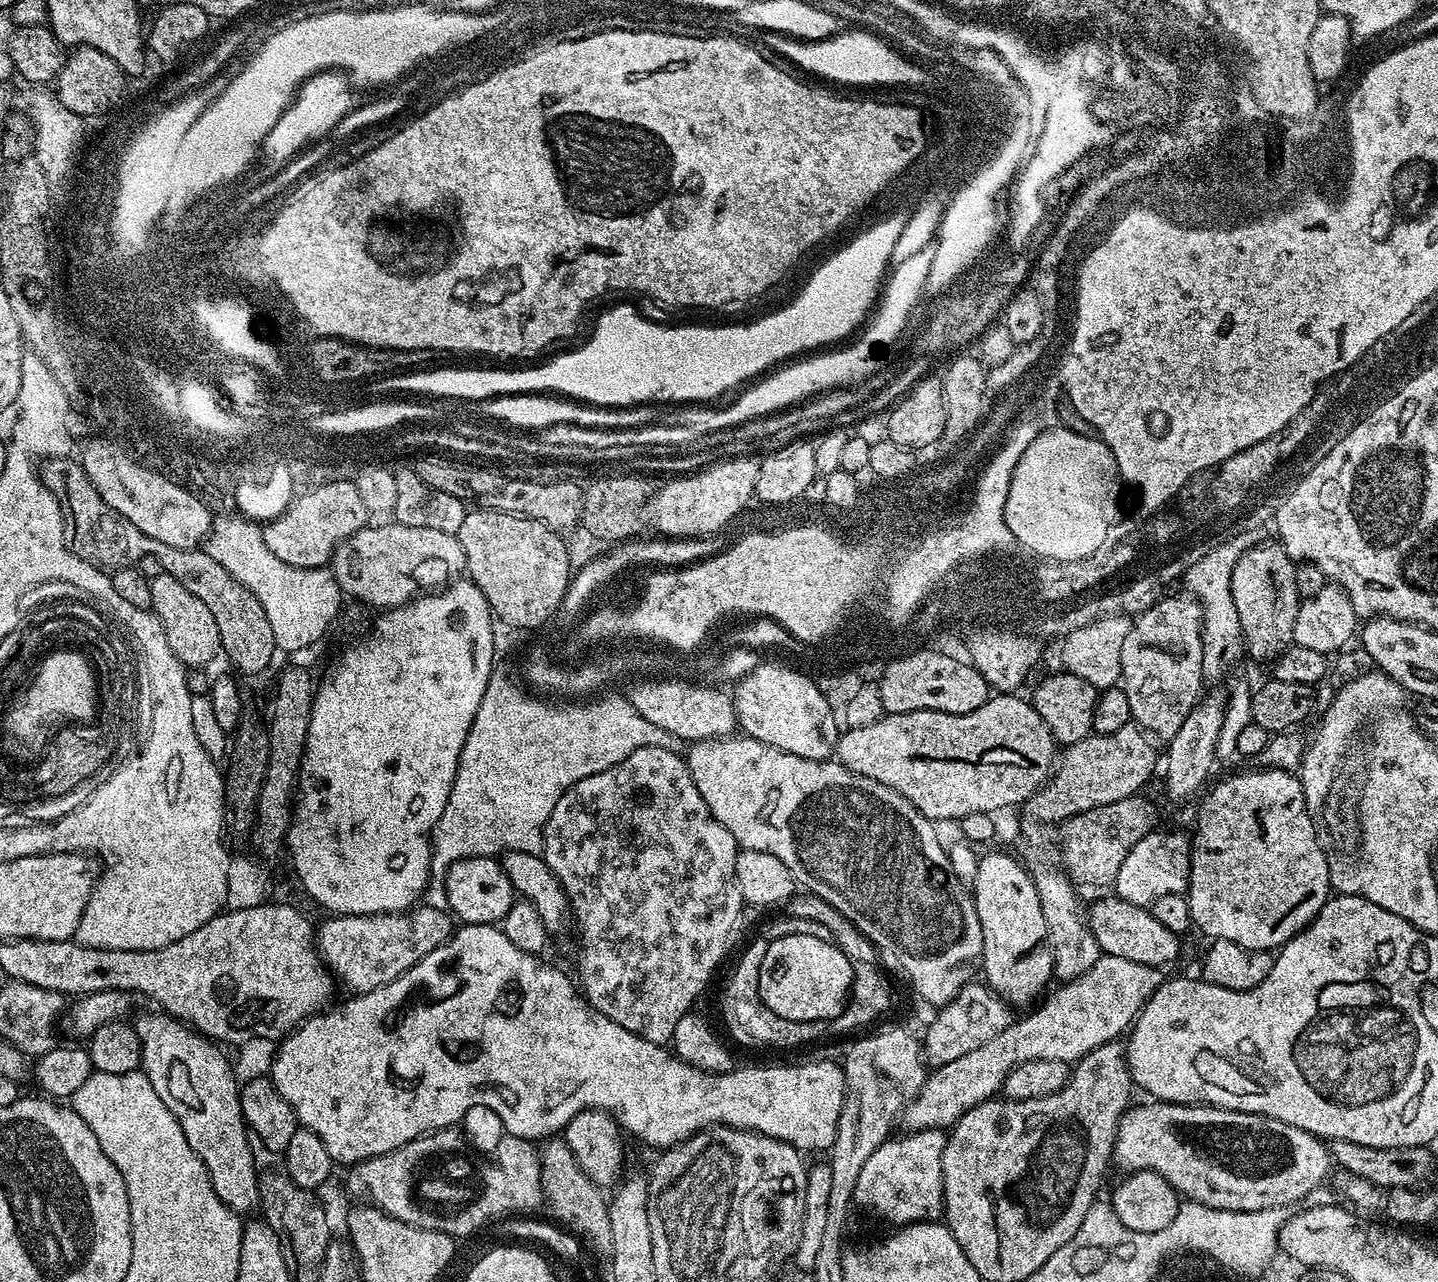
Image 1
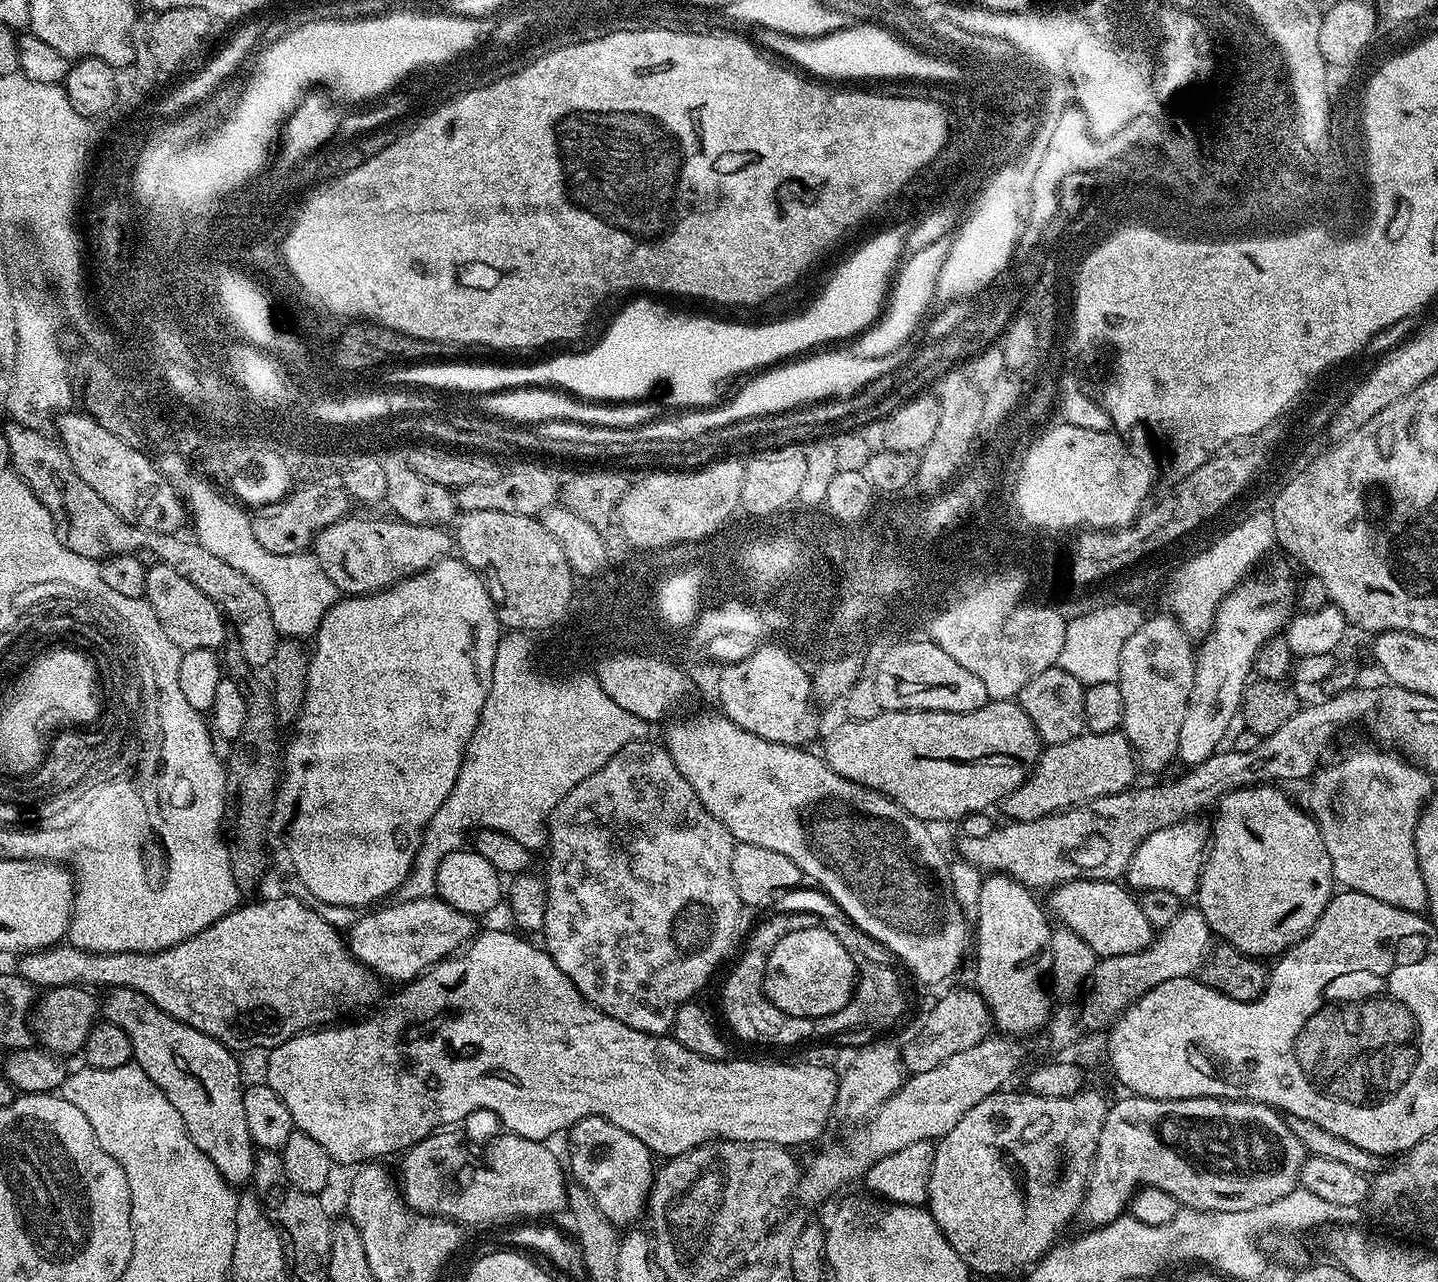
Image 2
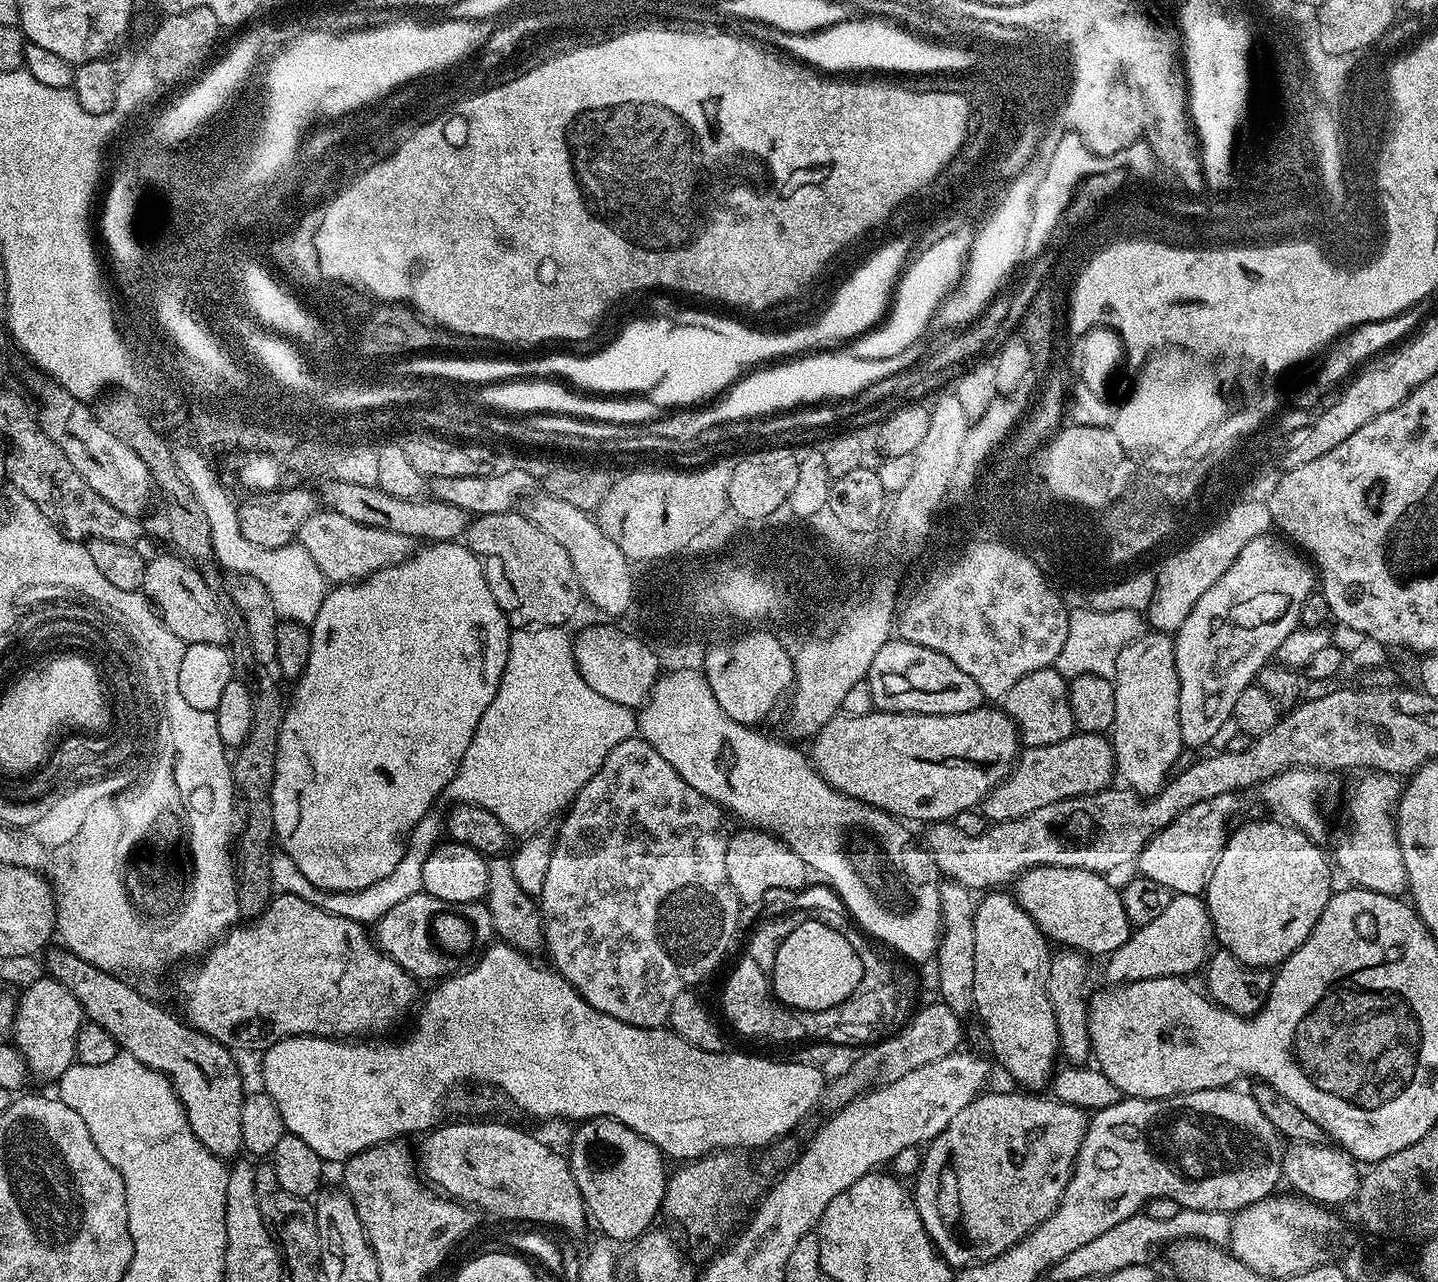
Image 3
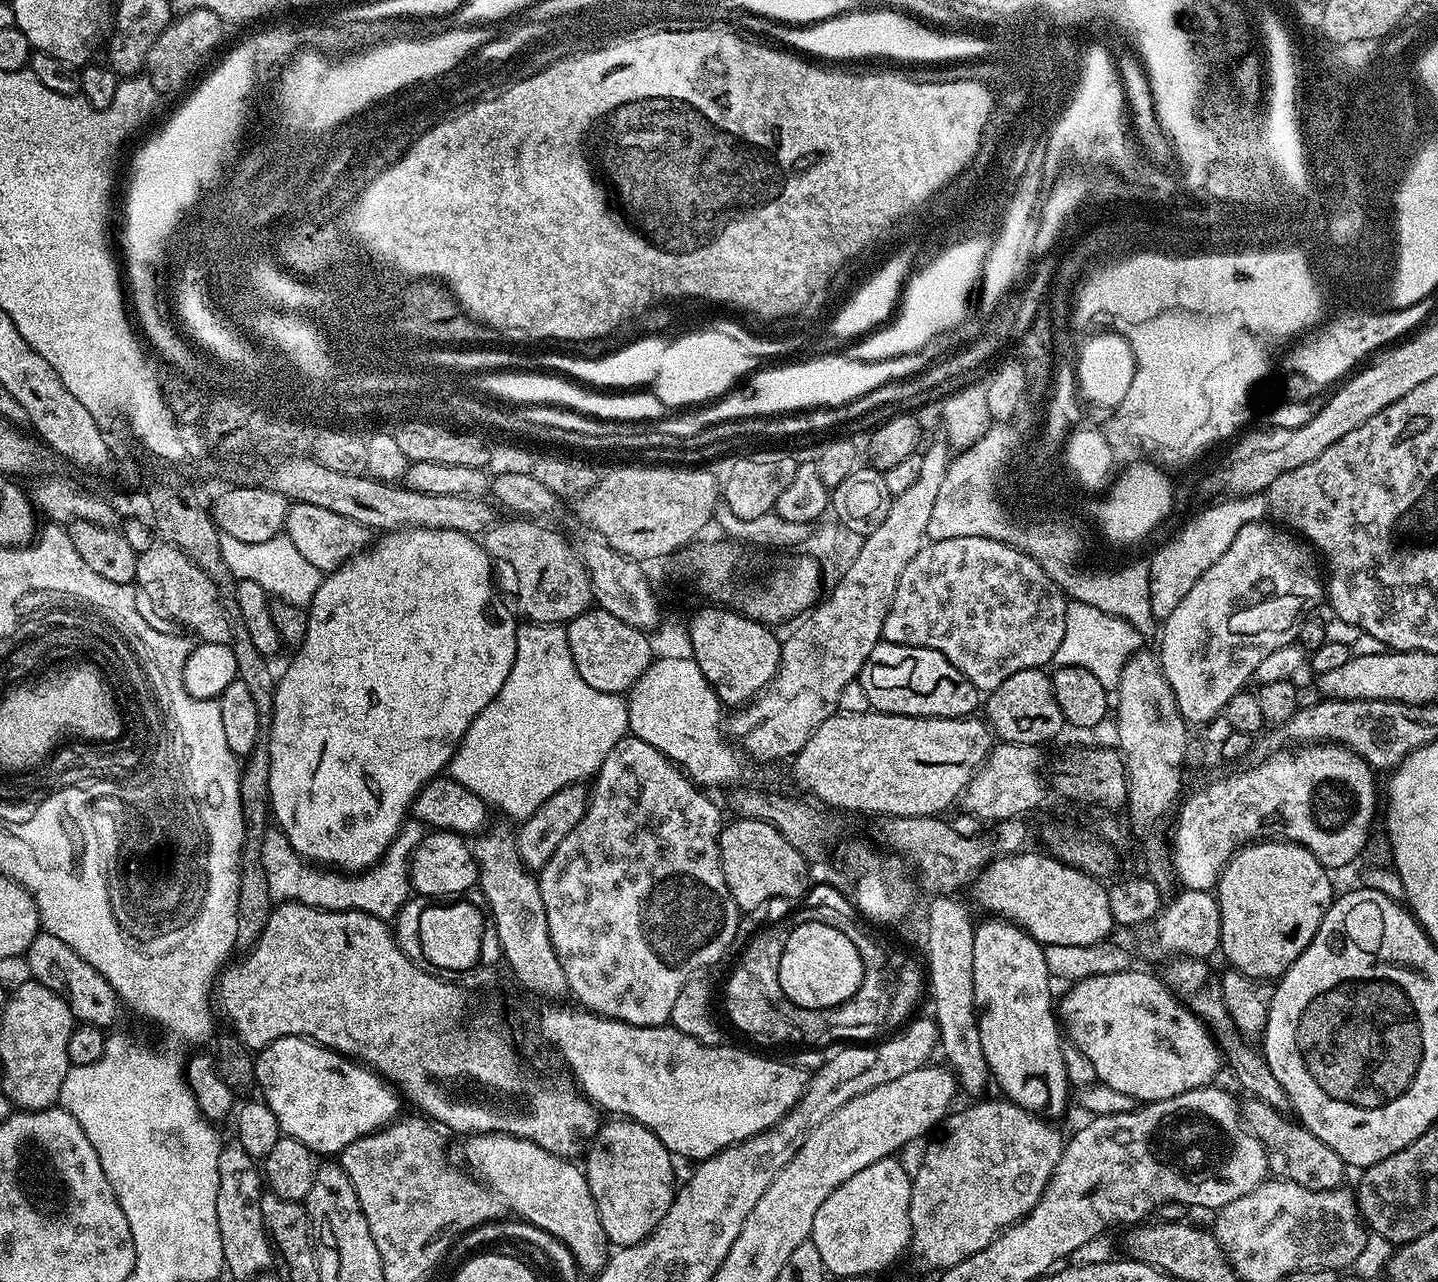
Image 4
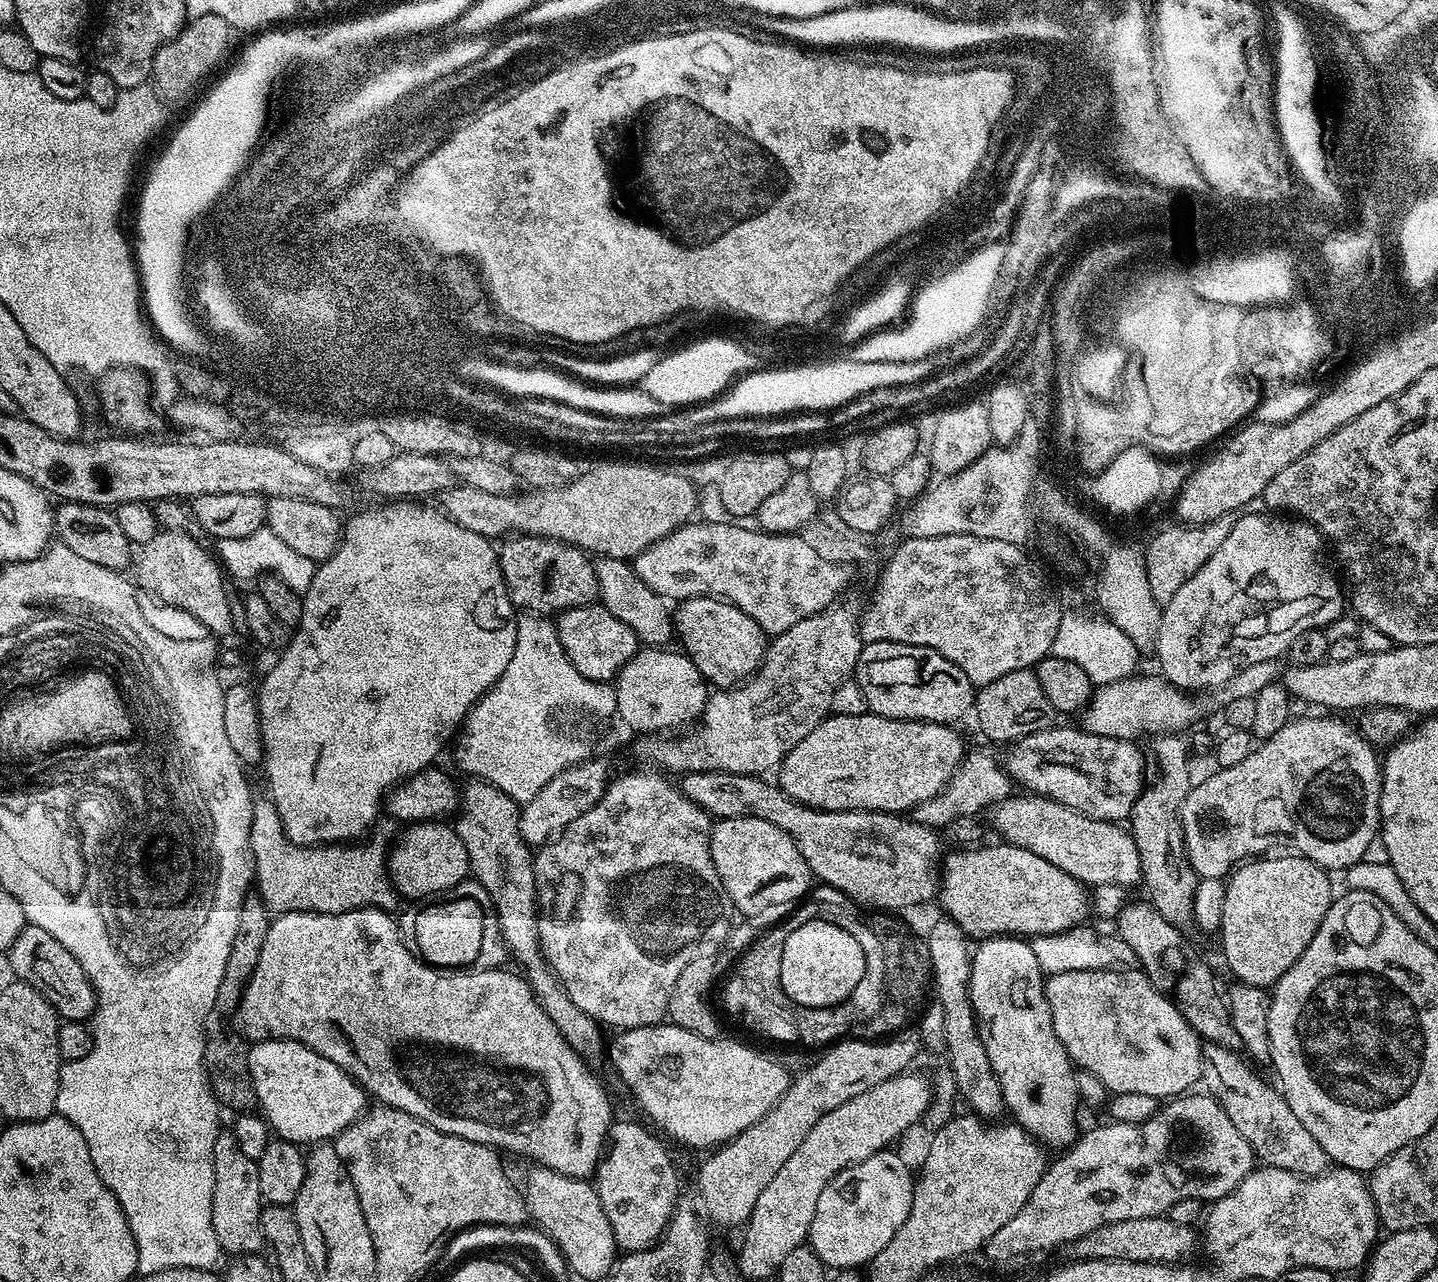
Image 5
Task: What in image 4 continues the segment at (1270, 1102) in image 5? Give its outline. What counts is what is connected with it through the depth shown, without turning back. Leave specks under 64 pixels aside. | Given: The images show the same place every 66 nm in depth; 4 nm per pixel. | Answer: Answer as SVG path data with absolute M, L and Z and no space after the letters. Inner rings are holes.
M1251 1098L1245 1101L1242 1104L1244 1122L1262 1142L1268 1155L1268 1170L1273 1177L1298 1182L1298 1186L1306 1186L1310 1190L1330 1190L1341 1187L1345 1183L1344 1160L1338 1158L1338 1154L1334 1154L1334 1150L1330 1150L1326 1142L1314 1138L1309 1128L1299 1122L1293 1122L1287 1115L1266 1106L1266 1102Z

